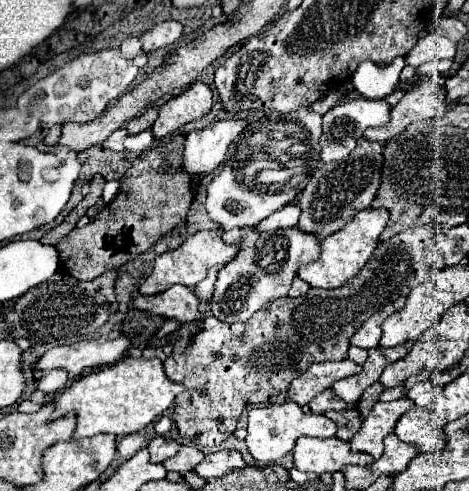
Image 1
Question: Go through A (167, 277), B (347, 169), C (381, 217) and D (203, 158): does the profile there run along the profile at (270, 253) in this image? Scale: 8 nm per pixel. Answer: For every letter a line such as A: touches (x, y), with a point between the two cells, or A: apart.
A: touches (231, 260)
B: touches (307, 233)
C: touches (311, 262)
D: apart

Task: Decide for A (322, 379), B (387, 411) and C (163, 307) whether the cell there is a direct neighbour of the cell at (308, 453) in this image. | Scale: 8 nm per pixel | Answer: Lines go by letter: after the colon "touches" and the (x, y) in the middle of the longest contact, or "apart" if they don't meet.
A: apart
B: touches (360, 451)
C: apart

